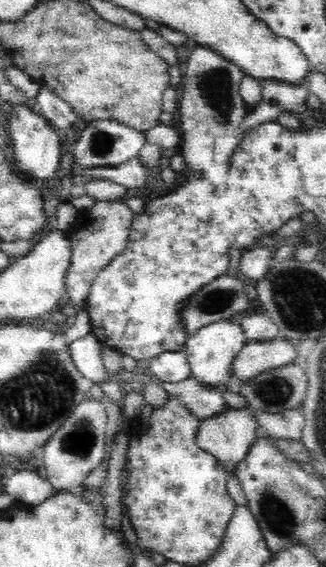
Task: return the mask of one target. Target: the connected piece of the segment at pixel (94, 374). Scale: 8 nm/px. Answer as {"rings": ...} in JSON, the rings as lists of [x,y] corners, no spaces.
{"rings":[[[92,332],[69,344],[69,353],[76,368],[95,384],[103,383],[107,375],[101,348],[101,342]]]}

